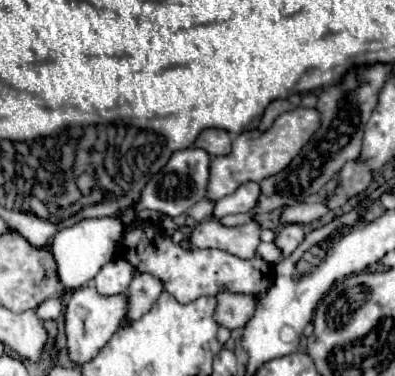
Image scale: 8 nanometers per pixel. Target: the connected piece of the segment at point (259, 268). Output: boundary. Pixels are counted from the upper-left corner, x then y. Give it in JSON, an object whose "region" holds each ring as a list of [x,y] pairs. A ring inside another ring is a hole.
{"region":[[[143,224],[143,230],[151,228],[151,238],[143,236],[139,242],[135,256],[129,256],[131,264],[137,272],[149,272],[165,282],[165,290],[171,292],[177,302],[187,304],[197,300],[199,296],[215,296],[217,292],[229,290],[239,294],[251,294],[259,296],[269,288],[271,280],[271,264],[267,264],[261,256],[253,256],[251,260],[243,260],[239,256],[233,256],[223,250],[183,250],[179,244],[175,244],[171,238],[165,238],[157,226]],[[157,254],[157,258],[155,258]],[[165,254],[165,256],[161,256]]]}

